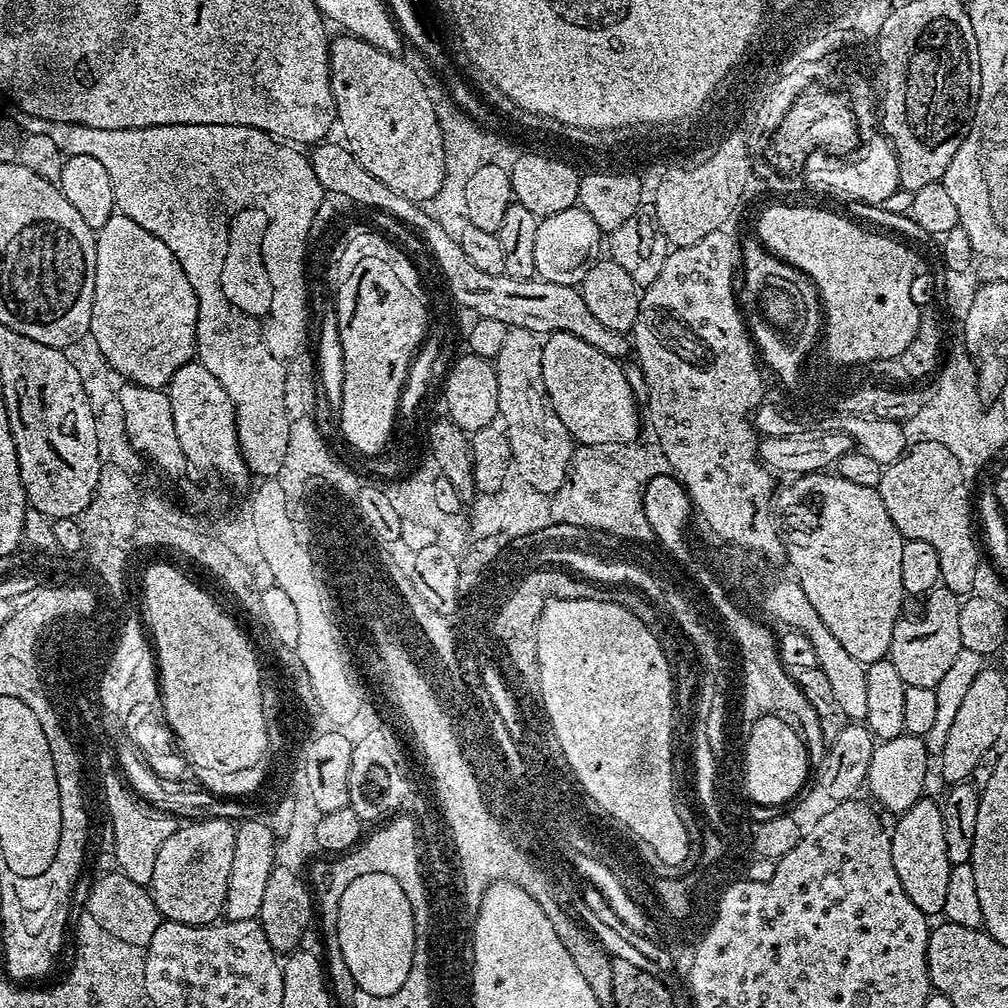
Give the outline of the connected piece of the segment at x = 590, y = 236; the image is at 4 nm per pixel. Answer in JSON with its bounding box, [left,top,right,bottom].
[534,206,602,286]

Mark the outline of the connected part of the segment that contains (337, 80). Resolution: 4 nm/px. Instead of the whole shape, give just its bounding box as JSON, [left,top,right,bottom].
[328,35,447,204]

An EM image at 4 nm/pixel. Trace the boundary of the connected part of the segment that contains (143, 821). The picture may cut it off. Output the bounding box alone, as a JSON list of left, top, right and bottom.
[102,770,182,885]

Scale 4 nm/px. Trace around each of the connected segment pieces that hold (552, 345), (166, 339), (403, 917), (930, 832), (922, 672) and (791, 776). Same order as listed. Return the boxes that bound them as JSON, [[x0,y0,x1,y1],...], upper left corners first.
[[542,332,642,445],[90,214,198,389],[338,872,416,996],[891,798,953,918],[887,586,961,688],[743,716,809,804]]

